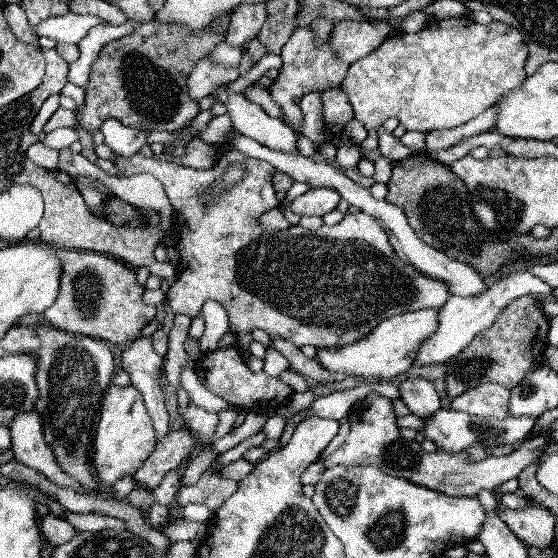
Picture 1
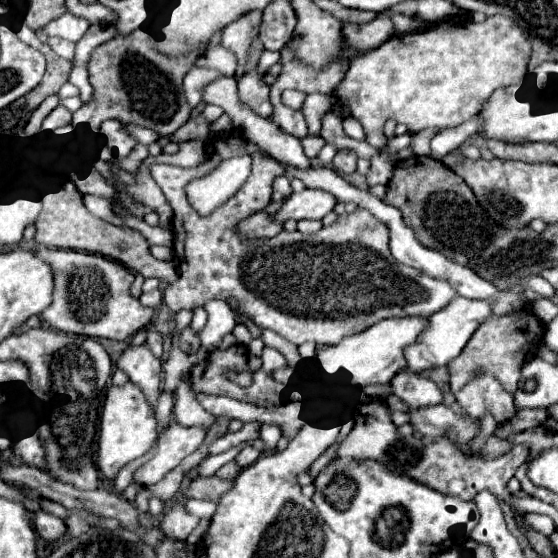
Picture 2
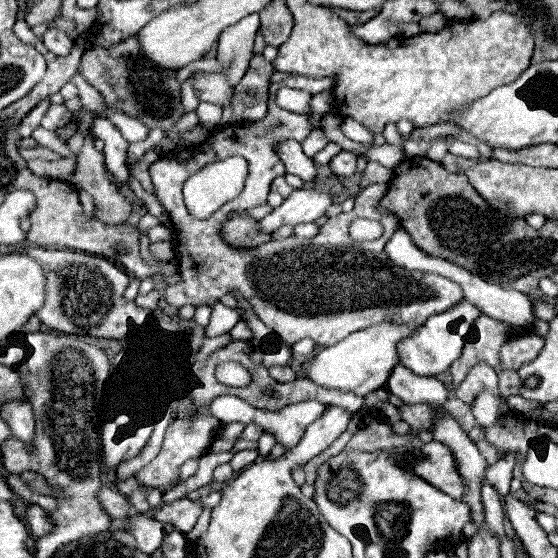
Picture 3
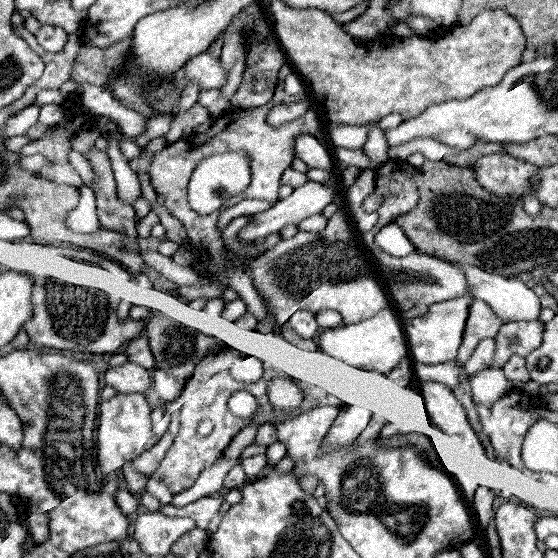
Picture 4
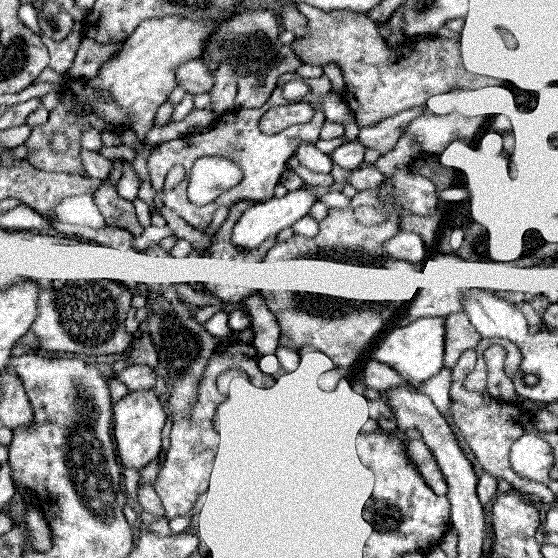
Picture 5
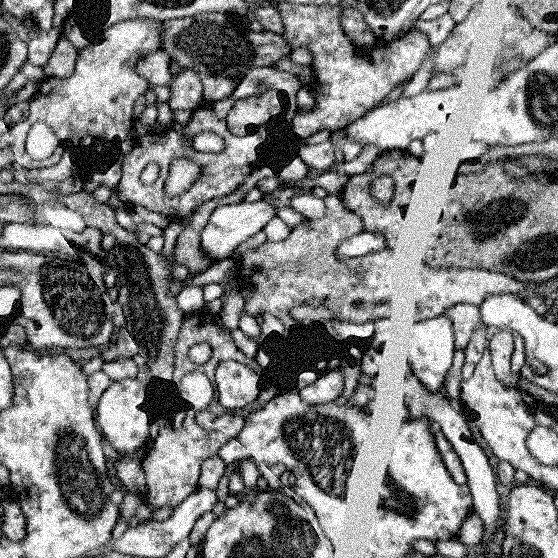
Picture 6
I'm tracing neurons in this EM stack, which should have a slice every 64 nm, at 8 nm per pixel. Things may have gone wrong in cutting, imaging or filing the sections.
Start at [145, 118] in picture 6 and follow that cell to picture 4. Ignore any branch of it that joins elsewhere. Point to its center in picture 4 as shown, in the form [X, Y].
[190, 94]

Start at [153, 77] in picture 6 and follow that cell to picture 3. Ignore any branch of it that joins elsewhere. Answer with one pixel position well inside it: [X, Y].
[210, 87]

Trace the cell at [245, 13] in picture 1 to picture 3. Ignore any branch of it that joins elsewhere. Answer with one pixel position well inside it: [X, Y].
[236, 46]

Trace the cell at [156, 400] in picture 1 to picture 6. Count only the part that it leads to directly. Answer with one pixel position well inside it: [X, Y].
[121, 369]

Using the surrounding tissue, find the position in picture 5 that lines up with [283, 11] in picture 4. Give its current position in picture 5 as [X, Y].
[311, 9]

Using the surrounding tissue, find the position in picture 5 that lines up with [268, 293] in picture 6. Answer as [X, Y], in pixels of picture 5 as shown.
[304, 323]

